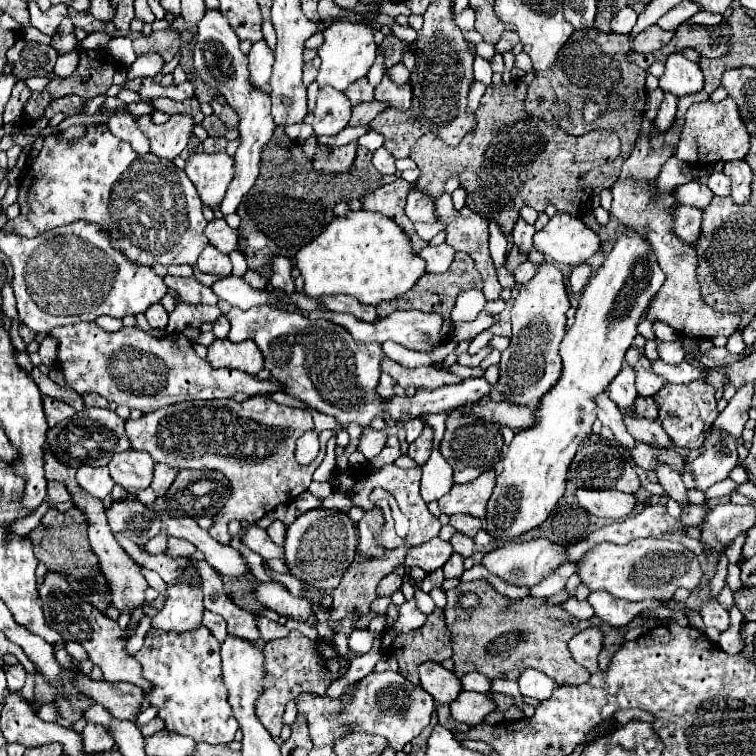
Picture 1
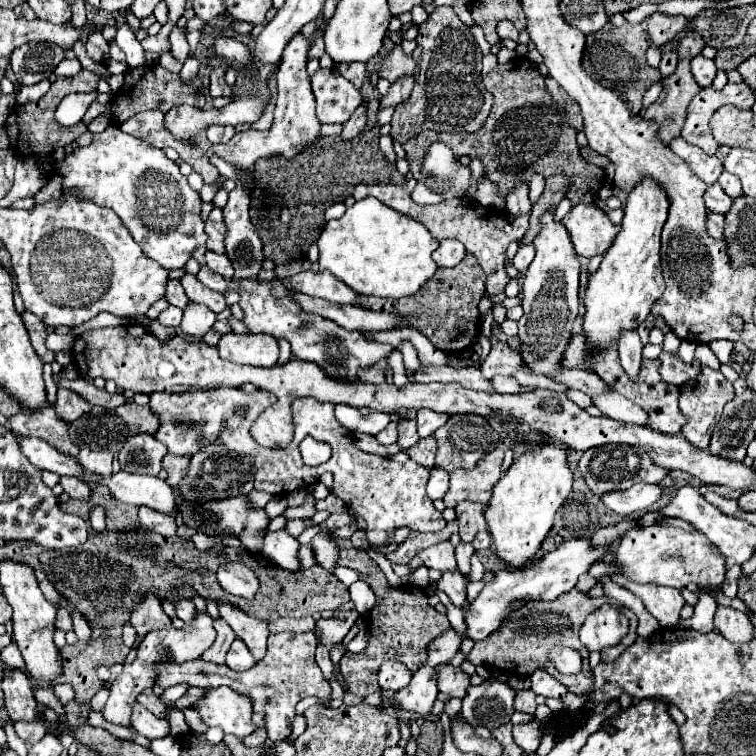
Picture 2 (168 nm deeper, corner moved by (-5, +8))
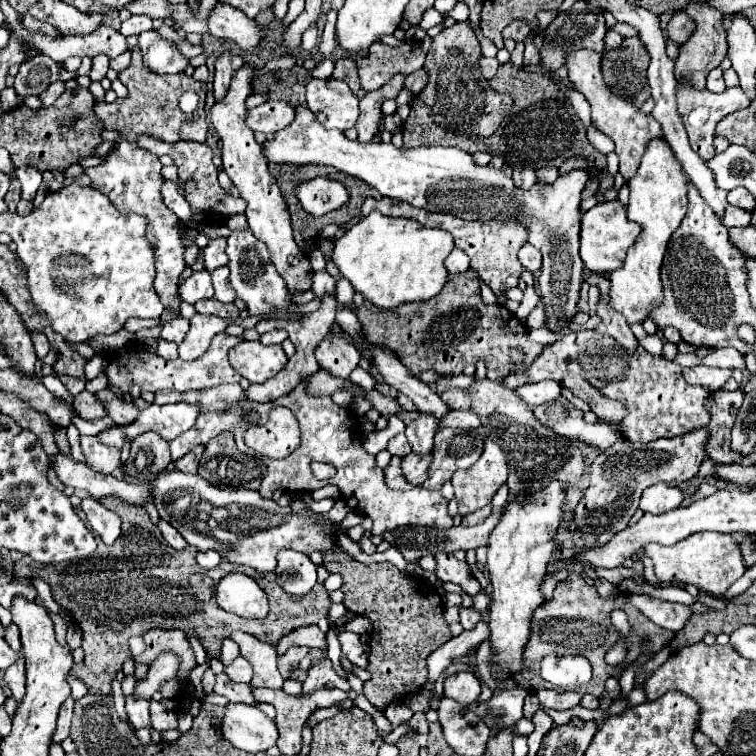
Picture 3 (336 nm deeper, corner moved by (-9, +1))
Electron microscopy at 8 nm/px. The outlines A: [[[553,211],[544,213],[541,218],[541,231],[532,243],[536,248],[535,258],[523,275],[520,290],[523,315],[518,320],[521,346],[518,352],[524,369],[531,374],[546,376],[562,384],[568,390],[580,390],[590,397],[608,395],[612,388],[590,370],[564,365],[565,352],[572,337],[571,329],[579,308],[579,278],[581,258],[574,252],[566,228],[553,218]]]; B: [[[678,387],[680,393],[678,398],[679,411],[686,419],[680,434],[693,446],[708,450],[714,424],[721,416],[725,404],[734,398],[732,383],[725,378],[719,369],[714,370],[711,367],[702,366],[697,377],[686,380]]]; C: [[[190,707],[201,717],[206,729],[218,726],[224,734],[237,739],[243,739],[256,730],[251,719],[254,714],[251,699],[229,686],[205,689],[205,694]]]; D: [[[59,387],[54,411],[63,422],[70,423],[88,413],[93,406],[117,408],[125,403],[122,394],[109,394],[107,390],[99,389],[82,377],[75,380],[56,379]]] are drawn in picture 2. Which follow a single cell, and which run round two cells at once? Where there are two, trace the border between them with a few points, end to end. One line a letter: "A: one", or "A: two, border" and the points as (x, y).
A: one
B: one
C: one
D: two, border (59, 388), (65, 387), (74, 391), (91, 407)

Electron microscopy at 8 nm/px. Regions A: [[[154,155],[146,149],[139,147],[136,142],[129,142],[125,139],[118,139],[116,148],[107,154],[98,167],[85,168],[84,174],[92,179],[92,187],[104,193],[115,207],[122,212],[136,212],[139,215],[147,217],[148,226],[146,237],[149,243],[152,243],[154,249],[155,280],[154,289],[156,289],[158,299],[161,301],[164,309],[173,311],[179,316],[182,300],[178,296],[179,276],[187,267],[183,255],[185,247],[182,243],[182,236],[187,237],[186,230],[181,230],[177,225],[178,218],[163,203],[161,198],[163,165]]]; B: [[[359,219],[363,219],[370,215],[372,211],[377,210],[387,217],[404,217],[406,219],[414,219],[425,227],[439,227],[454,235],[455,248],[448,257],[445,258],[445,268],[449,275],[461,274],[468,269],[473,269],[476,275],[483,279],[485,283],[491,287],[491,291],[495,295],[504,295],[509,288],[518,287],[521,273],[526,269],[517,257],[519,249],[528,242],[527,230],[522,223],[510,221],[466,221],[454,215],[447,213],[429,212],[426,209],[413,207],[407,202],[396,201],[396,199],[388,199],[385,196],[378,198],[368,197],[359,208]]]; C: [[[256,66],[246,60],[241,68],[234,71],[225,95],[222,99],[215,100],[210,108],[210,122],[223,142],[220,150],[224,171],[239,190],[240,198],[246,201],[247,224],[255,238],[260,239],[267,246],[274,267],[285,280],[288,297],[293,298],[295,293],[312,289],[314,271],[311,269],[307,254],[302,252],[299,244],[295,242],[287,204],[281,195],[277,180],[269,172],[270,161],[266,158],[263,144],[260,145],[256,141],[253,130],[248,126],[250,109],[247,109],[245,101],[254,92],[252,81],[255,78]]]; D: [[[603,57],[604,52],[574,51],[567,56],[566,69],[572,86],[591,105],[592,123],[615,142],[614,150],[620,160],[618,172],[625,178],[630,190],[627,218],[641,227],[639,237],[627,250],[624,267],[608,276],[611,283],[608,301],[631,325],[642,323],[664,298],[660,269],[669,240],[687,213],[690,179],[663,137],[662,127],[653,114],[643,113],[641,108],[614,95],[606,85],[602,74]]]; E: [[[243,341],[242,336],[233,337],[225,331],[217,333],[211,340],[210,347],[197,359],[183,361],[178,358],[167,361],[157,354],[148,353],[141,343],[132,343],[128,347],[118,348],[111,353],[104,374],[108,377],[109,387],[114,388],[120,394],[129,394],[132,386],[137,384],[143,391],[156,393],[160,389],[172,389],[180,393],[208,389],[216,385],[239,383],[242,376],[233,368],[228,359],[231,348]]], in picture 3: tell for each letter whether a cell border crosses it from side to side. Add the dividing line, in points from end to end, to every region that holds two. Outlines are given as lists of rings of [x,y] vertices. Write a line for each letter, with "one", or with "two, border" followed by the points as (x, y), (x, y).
A: one
B: two, border (455, 248), (460, 248), (466, 254), (469, 258), (470, 267)
C: one
D: two, border (662, 136), (652, 138), (648, 142), (634, 175), (626, 180)
E: one

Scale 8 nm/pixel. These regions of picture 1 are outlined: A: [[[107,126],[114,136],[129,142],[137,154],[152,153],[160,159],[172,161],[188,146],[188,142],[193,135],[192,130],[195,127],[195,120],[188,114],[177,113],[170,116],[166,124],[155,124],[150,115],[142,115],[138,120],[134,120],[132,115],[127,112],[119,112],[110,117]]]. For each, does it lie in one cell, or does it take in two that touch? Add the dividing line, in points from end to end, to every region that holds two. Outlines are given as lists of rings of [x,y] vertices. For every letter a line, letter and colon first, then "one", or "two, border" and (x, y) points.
A: two, border (137, 120), (139, 128), (147, 136), (150, 152)

